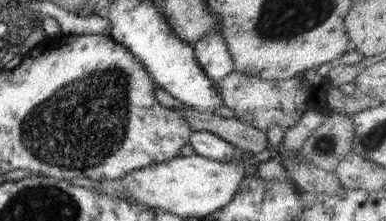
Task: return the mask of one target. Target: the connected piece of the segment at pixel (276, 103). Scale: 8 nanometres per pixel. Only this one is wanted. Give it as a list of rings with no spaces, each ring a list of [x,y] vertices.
[[[316,69],[298,72],[287,80],[261,80],[233,70],[215,83],[220,90],[224,106],[235,112],[235,118],[265,133],[272,124],[281,129],[289,129],[295,127],[307,111],[321,112],[323,108],[327,108],[325,98],[332,87],[330,77],[319,75]]]

